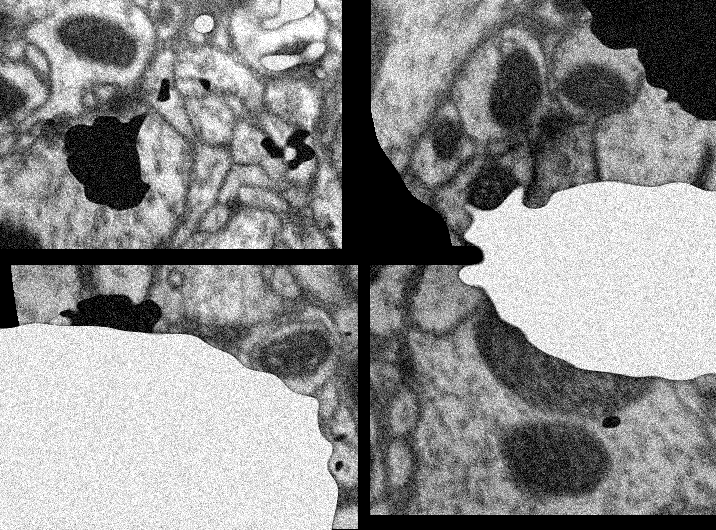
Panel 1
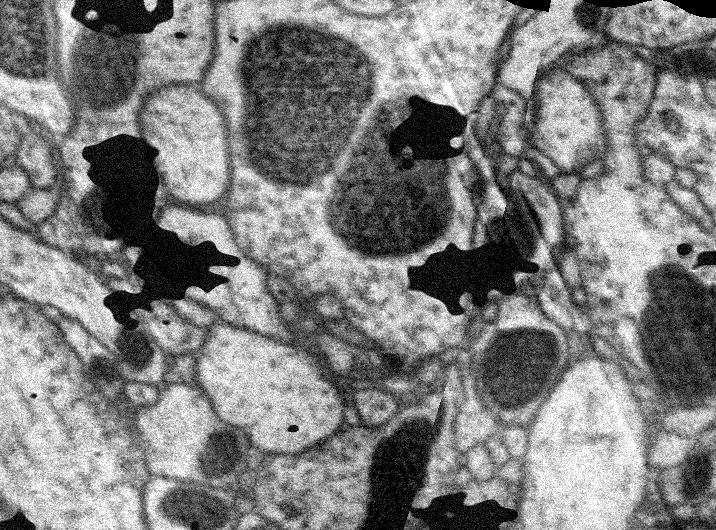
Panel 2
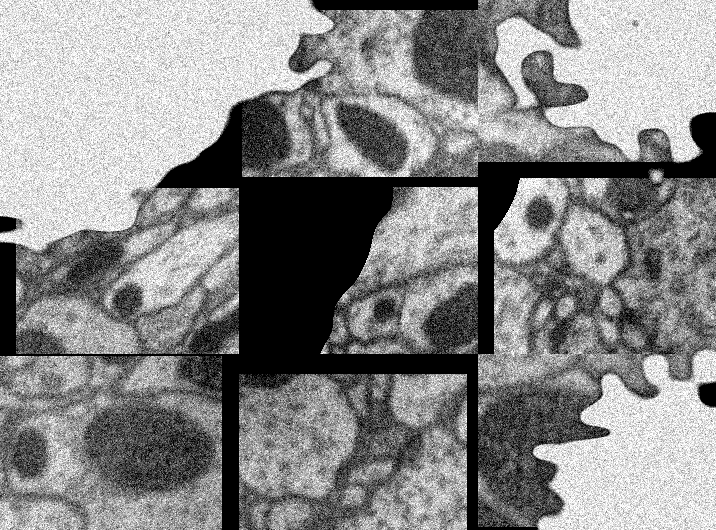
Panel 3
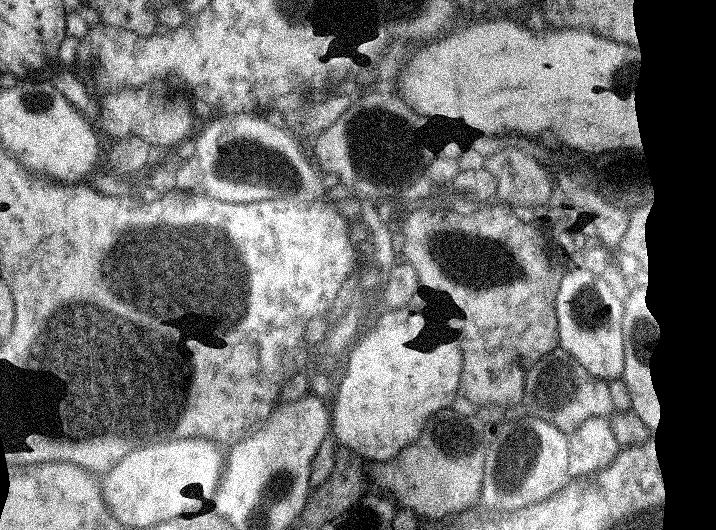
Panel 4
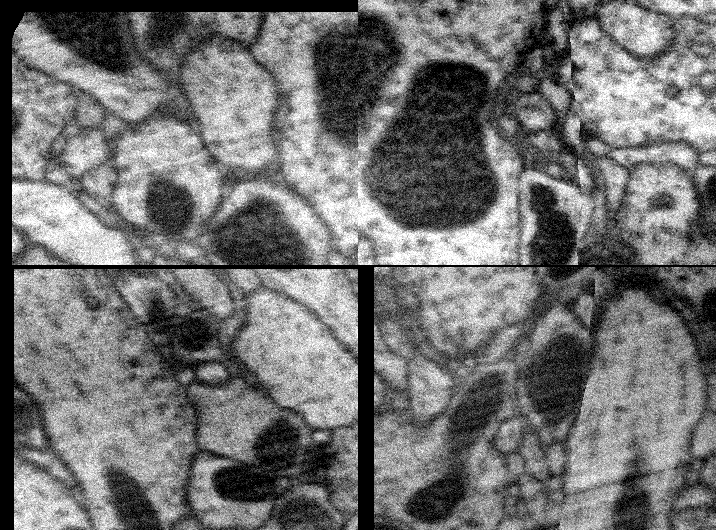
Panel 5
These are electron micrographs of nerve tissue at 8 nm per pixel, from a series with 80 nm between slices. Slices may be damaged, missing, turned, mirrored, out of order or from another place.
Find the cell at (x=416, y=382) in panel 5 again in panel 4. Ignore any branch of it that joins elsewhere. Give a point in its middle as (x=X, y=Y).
(x=403, y=282)

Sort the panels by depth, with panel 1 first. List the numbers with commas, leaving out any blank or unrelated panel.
1, 3, 4, 2, 5

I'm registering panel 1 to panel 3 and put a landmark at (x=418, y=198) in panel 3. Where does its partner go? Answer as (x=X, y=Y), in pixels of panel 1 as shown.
(x=411, y=13)

